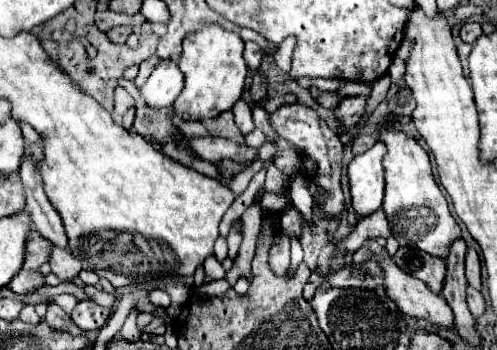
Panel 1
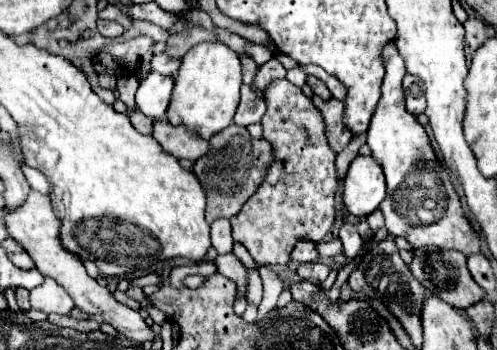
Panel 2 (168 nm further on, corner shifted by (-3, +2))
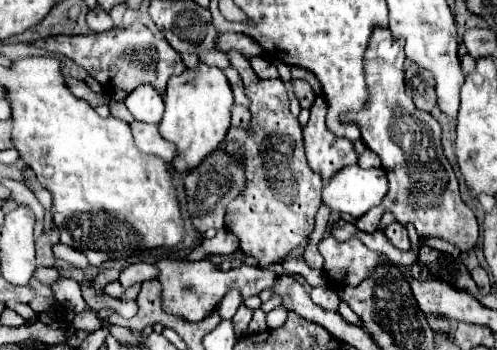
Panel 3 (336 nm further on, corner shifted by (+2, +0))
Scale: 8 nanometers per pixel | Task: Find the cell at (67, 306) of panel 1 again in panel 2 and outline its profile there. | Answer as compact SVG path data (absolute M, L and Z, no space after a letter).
M44 278L44 282L38 288L30 290L30 306L46 314L68 314L74 308L74 302L56 280Z

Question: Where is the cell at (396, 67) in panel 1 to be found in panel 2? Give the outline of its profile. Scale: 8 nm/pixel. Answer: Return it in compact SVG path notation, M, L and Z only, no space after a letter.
M394 42L384 46L382 60L386 68L382 98L370 120L366 136L372 156L376 156L386 176L386 198L380 204L380 210L386 218L386 228L390 234L406 238L414 248L436 246L442 250L460 250L466 256L478 254L480 238L462 210L452 178L438 162L424 126L414 114L406 110L402 92L402 78L406 68Z

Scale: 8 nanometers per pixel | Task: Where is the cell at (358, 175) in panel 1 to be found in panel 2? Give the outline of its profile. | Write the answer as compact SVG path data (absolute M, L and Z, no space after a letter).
M358 156L344 178L342 200L352 216L372 214L386 196L386 182L380 166L372 156Z

